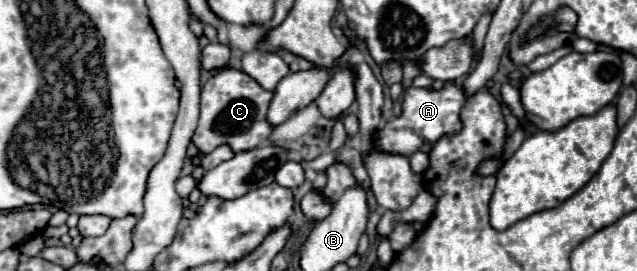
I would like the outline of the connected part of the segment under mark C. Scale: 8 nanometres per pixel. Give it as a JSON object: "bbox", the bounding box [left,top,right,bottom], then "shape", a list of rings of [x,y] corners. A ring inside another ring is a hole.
{"bbox":[193,69,273,153],"shape":[[[221,69],[201,87],[201,115],[193,133],[193,143],[201,153],[211,153],[219,145],[229,145],[233,153],[255,149],[263,143],[273,127],[267,123],[265,113],[273,99],[271,91],[265,91],[255,79],[239,69]]]}

